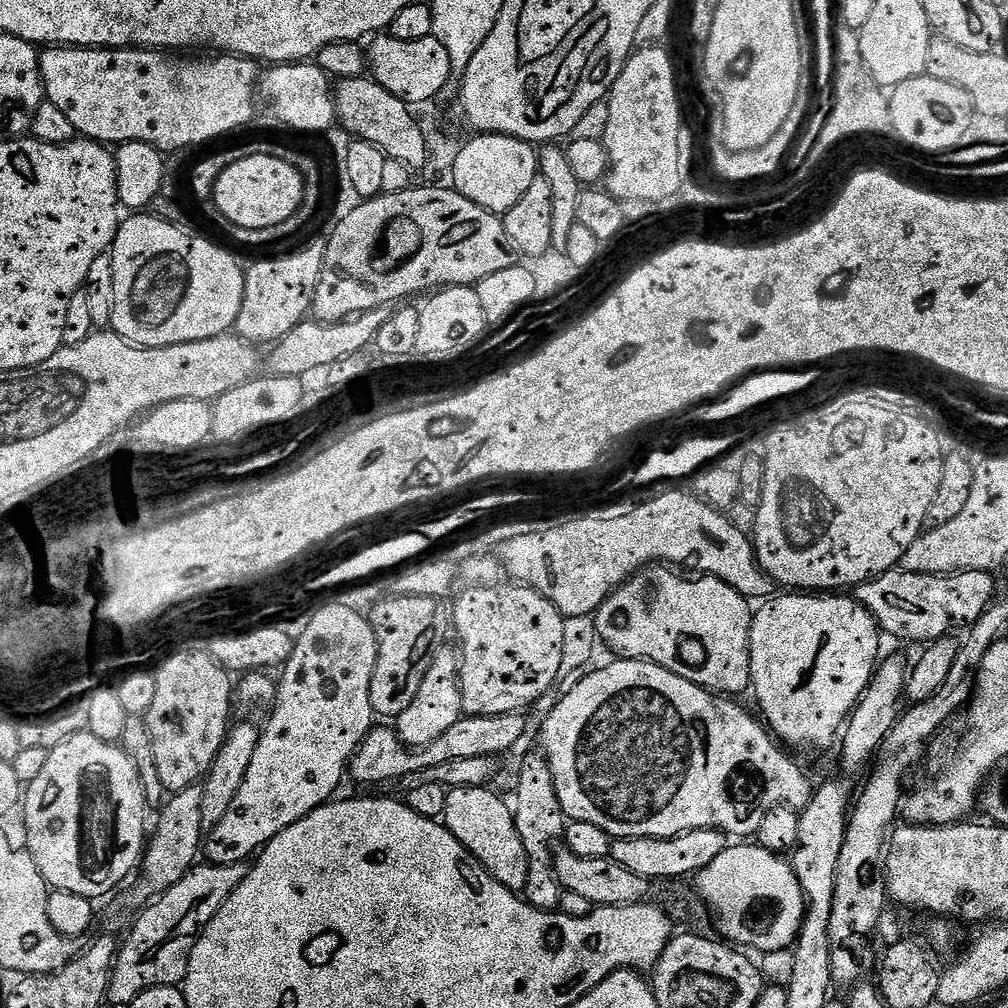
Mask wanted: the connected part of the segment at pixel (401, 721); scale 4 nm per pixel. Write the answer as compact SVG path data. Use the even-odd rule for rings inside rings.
M440 650L433 655L430 670L426 670L426 678L422 678L422 686L418 686L418 695L402 714L395 717L394 727L400 733L401 740L409 748L425 748L434 738L442 738L454 722L458 722L464 715L460 681L458 679L458 656L455 651Z

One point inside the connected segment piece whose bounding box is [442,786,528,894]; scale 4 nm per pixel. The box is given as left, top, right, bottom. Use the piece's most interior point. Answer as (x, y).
(486, 825)

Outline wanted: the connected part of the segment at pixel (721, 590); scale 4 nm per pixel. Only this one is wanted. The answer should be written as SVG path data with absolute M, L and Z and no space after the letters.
M649 566L637 572L635 576L631 576L625 584L620 585L615 592L612 592L606 598L606 602L602 602L602 606L594 613L596 624L596 635L601 641L604 640L610 647L616 651L617 657L625 660L648 660L652 664L662 666L666 670L670 670L674 674L678 674L682 678L686 678L690 682L694 682L699 688L706 688L713 694L736 694L732 692L748 692L752 682L752 671L750 670L750 630L752 629L752 618L754 608L751 603L738 590L734 590L726 582L722 582L716 576L707 574L701 575L696 580L687 580L679 571L673 570L668 566Z

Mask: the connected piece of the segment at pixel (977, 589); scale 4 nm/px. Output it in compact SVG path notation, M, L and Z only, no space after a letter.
M893 570L883 572L875 580L868 580L855 589L855 599L868 611L885 633L900 640L931 642L955 633L955 628L967 629L997 599L996 580L992 572L953 572L947 576L927 576L917 572Z

